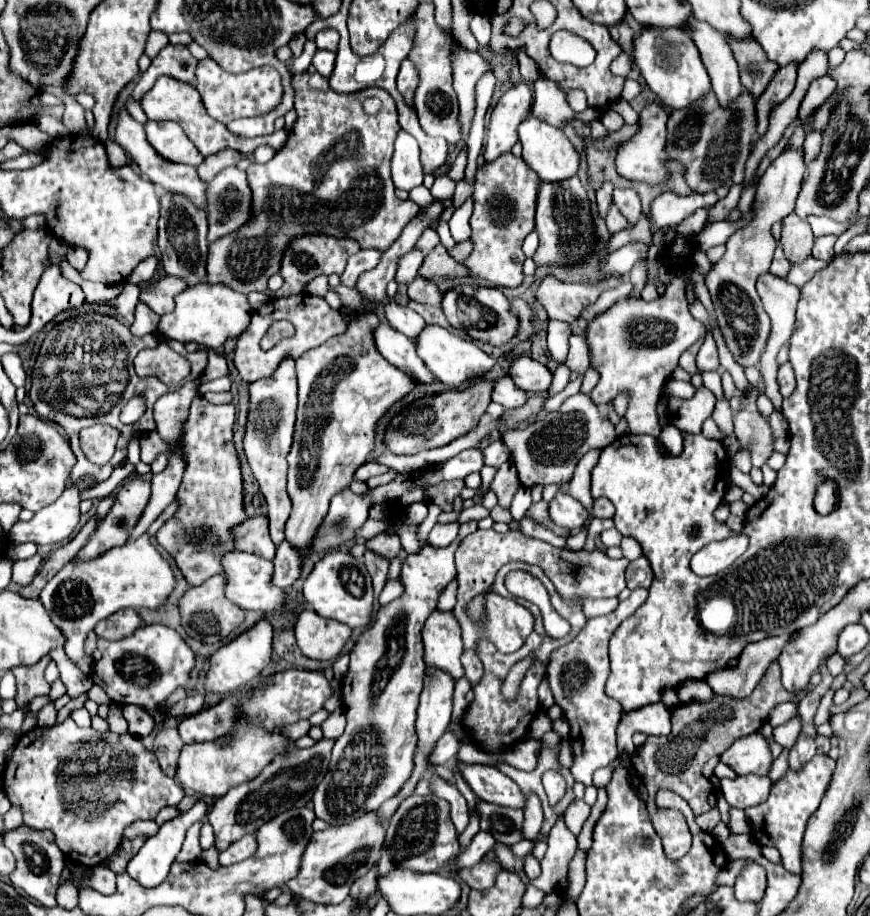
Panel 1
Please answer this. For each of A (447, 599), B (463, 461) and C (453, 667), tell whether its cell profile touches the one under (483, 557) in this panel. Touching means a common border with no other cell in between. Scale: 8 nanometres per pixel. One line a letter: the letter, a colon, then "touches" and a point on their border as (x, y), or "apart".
A: touches (455, 595)
B: apart
C: touches (460, 629)

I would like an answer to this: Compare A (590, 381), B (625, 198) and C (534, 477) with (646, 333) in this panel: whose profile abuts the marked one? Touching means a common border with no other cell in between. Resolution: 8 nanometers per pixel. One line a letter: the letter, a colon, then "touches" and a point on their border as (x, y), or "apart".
A: touches (599, 377)
B: apart
C: touches (595, 402)

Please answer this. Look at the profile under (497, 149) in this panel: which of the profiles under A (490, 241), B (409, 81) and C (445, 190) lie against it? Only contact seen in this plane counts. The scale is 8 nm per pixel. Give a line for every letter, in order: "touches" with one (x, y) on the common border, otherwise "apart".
A: touches (497, 158)
B: apart
C: apart

